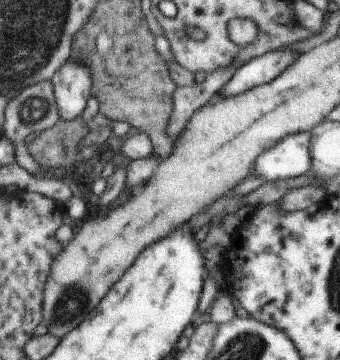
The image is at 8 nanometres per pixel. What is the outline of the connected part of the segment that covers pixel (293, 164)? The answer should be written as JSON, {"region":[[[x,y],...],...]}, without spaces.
{"region":[[[311,131],[288,135],[259,157],[255,176],[264,178],[266,182],[276,182],[310,174],[313,167],[312,140]]]}

